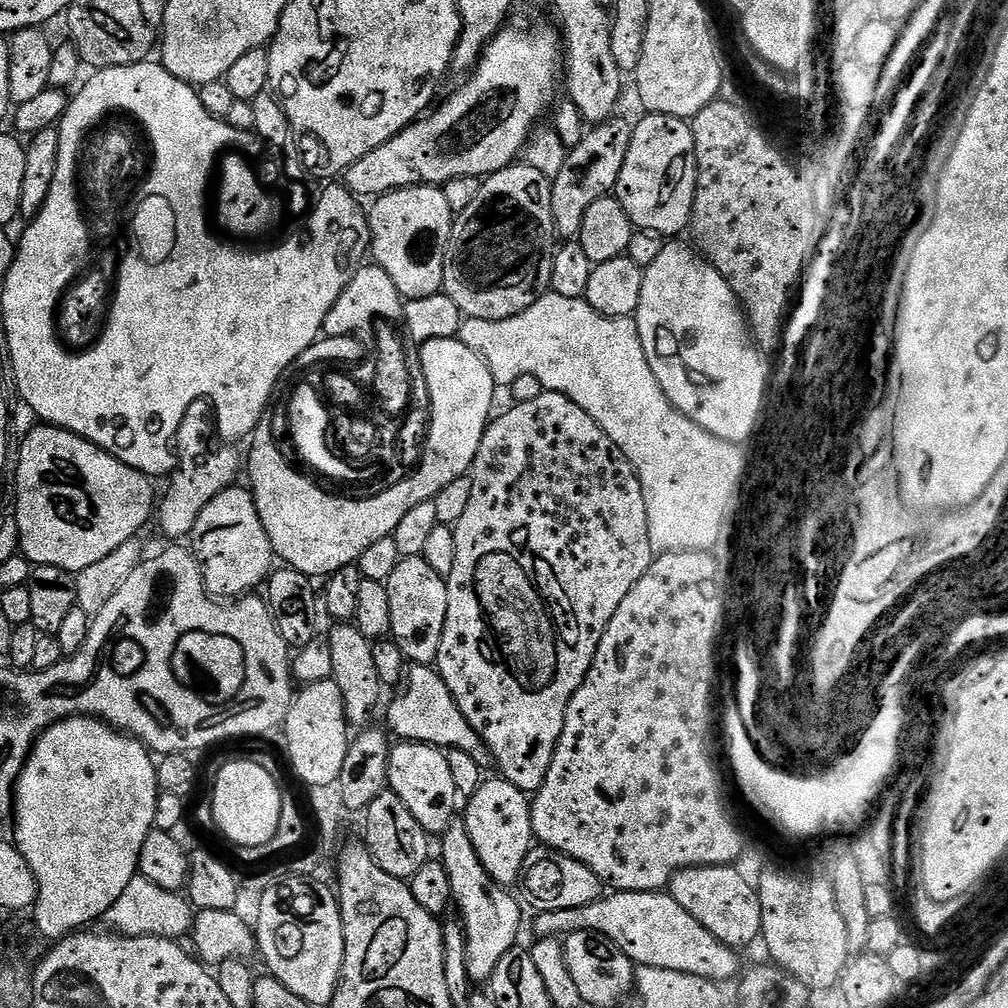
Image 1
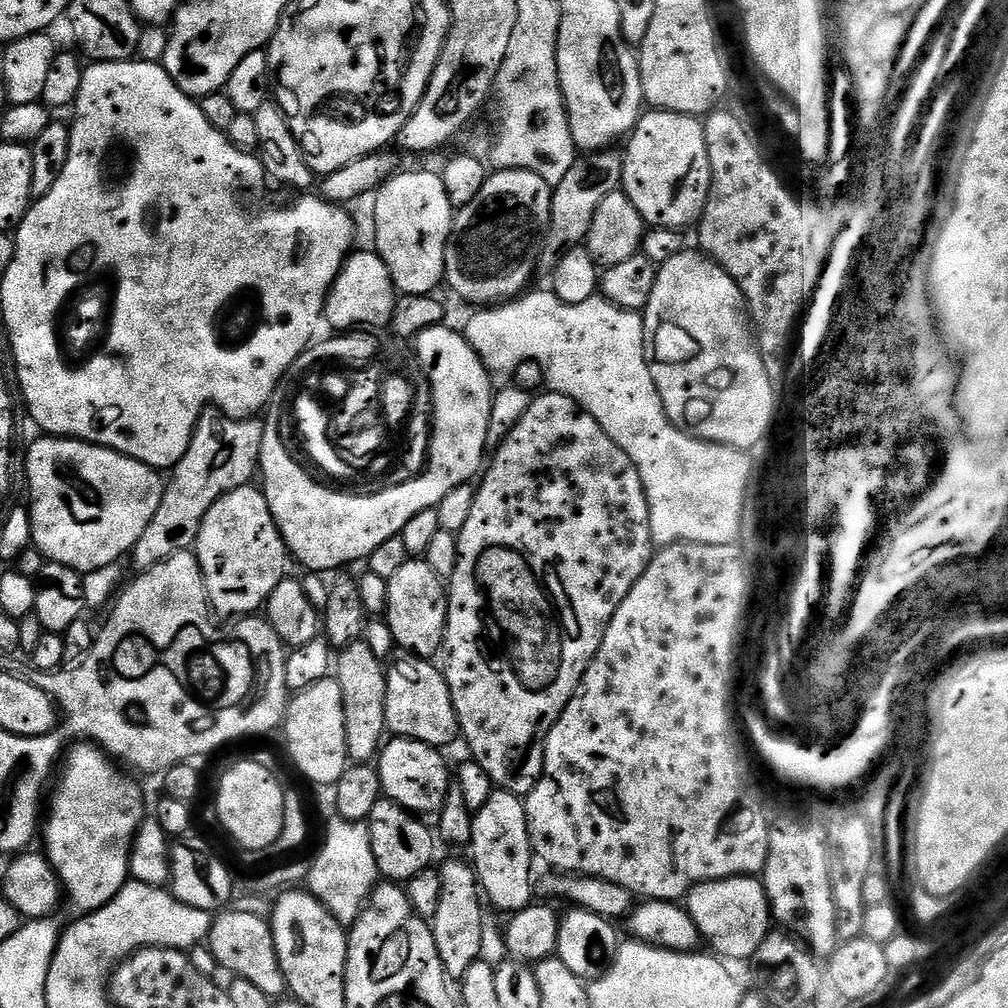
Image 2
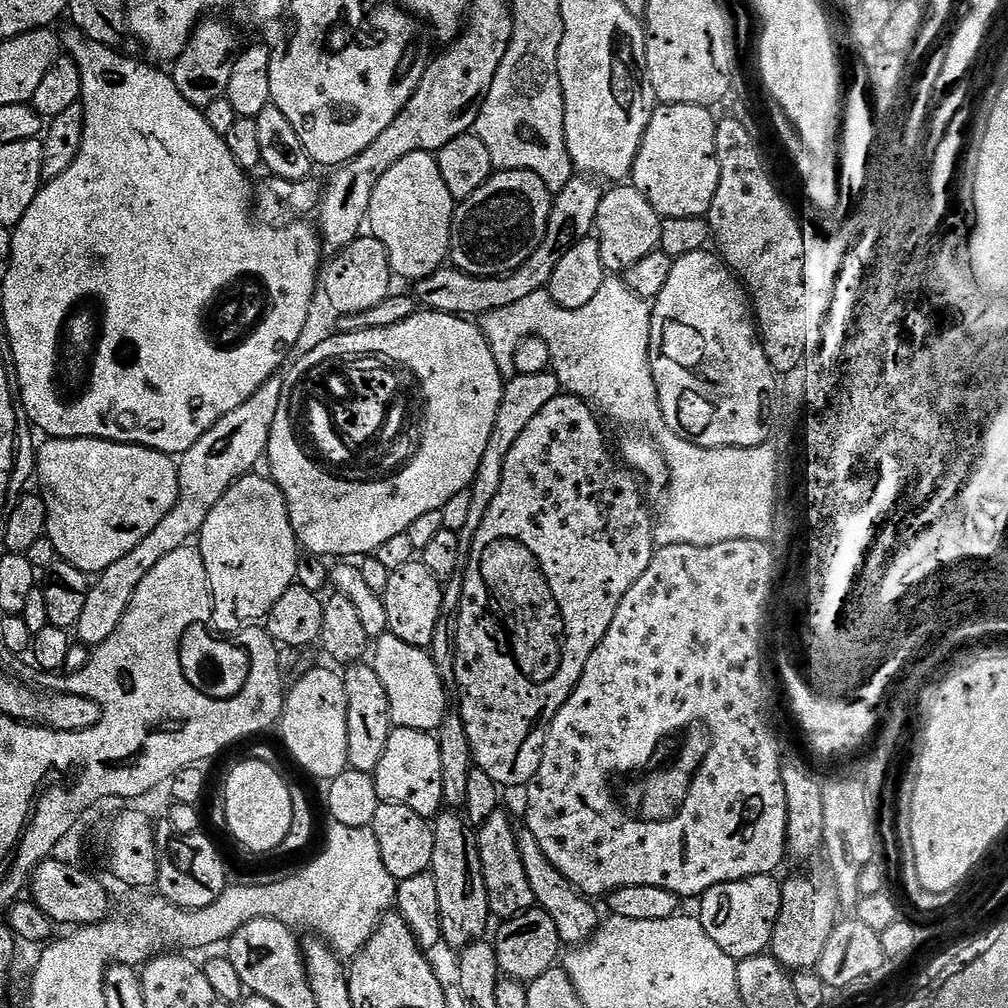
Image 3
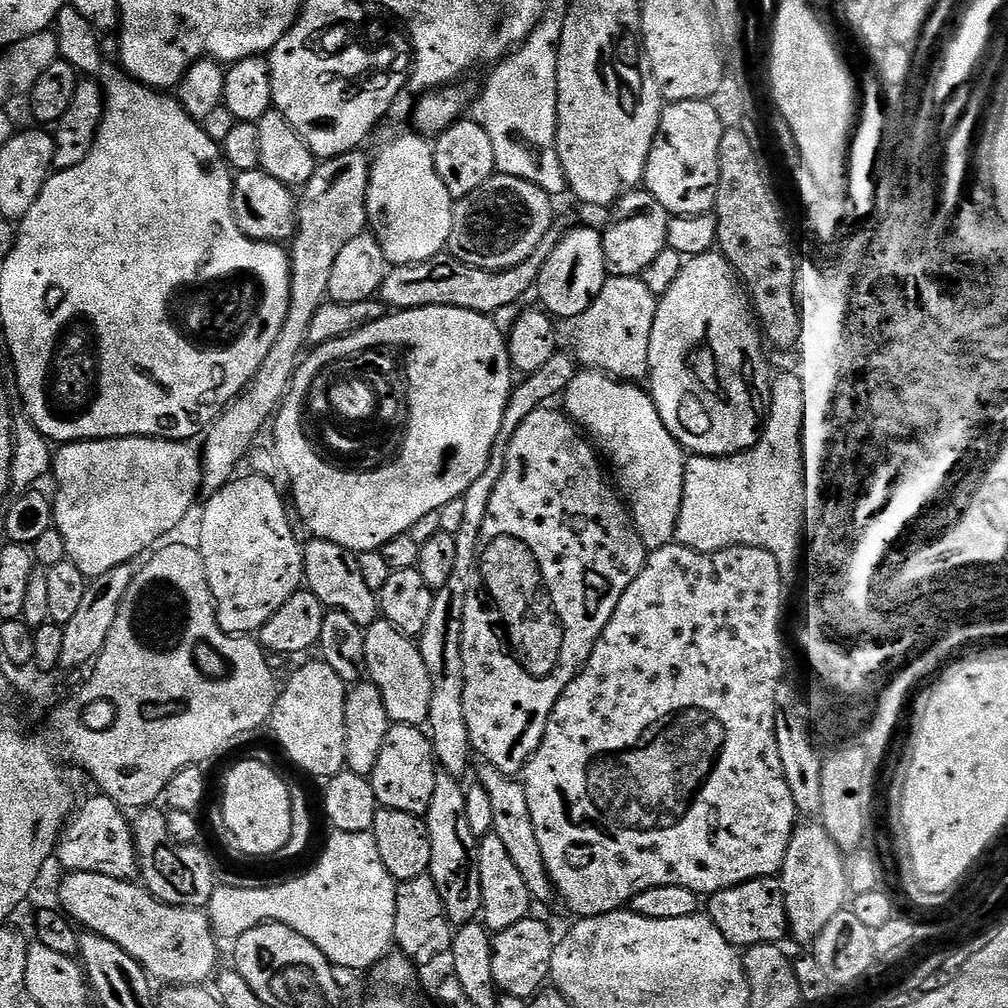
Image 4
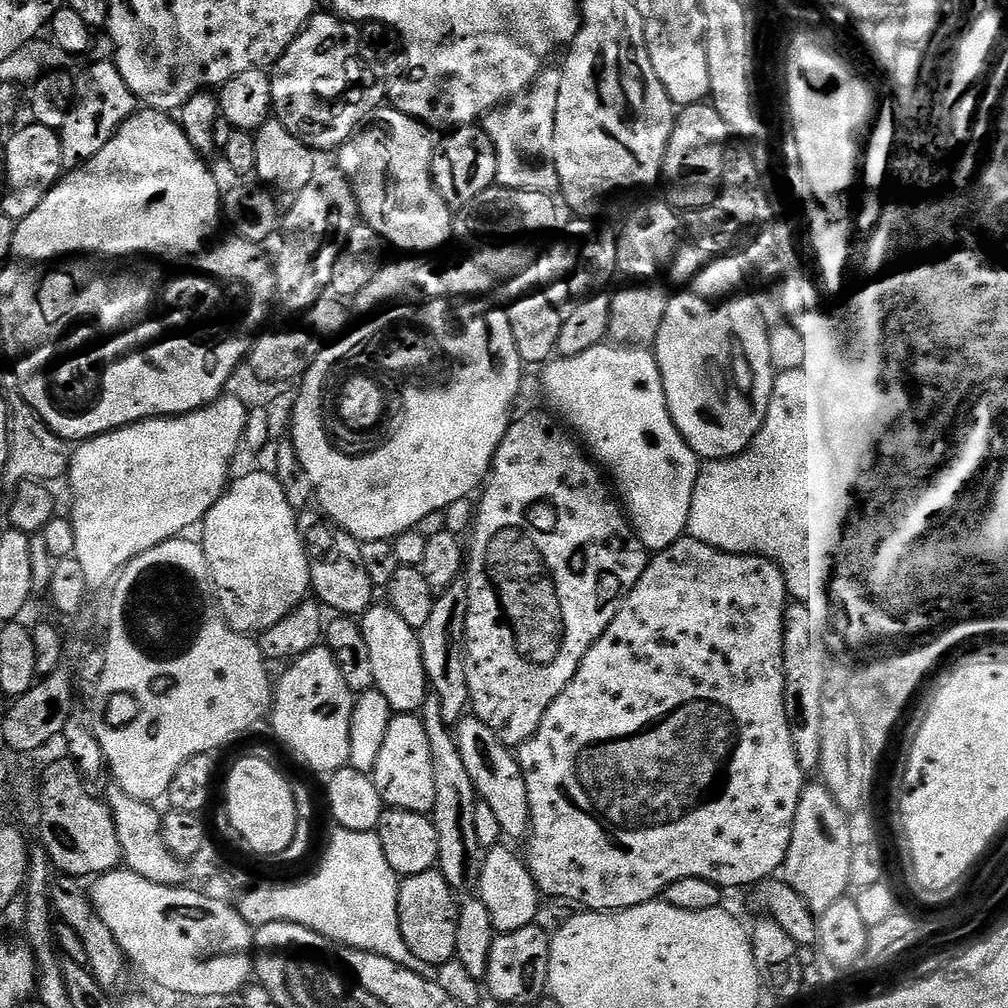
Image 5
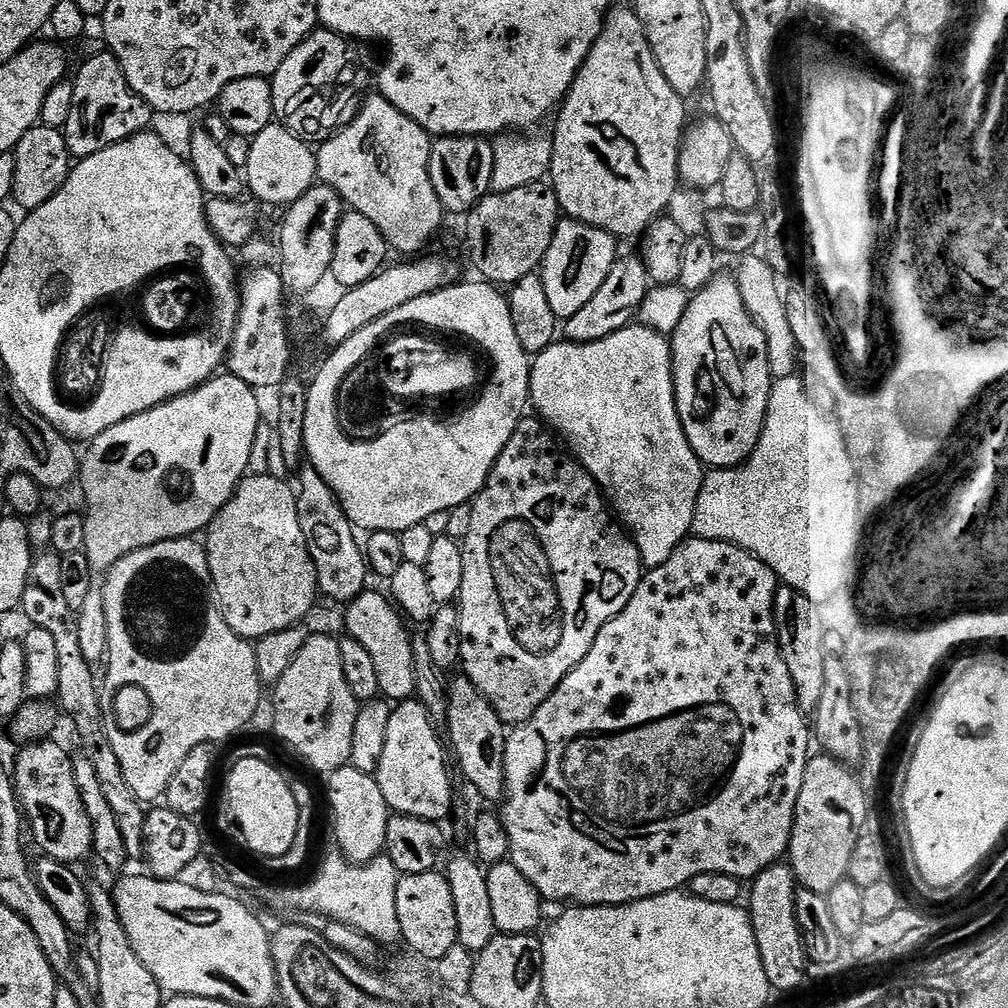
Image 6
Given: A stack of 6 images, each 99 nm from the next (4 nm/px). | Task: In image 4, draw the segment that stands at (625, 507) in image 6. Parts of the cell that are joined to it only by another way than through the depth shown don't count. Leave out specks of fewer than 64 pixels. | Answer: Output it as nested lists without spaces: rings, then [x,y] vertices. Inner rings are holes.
[[[580,370],[562,393],[562,408],[591,437],[603,459],[612,463],[612,468],[616,471],[615,483],[628,505],[628,511],[632,514],[632,524],[636,528],[638,538],[642,538],[648,552],[653,552],[673,543],[676,538],[676,527],[684,497],[686,452],[672,437],[670,430],[666,430],[651,395],[640,387],[639,383],[617,380],[595,370]]]

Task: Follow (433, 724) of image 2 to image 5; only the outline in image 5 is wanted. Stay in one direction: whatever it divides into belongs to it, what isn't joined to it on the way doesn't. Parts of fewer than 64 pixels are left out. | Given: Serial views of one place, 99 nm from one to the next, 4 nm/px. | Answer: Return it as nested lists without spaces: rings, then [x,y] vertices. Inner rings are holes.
[[[384,602],[373,603],[372,607],[363,616],[359,617],[359,621],[362,638],[366,638],[366,647],[368,647],[370,653],[370,674],[374,674],[375,691],[380,692],[382,698],[386,698],[386,702],[390,702],[393,713],[419,713],[421,706],[430,694],[430,689],[428,675],[422,662],[422,650],[420,649],[420,638],[417,629],[406,626],[406,621]]]

